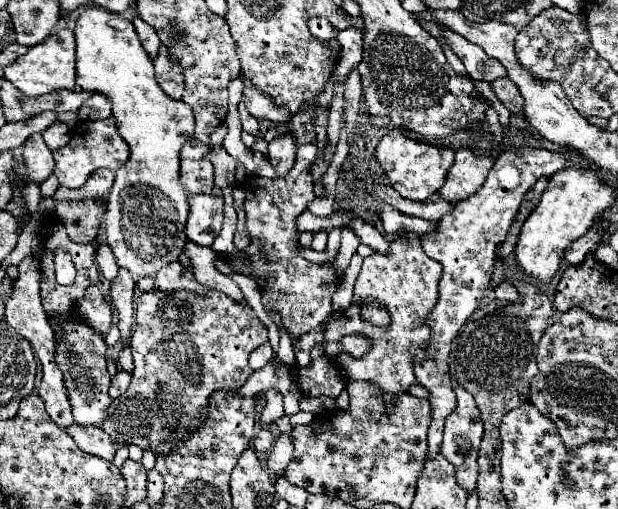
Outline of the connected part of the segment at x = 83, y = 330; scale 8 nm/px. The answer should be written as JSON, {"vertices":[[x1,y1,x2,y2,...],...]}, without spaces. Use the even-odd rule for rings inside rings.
{"vertices":[[75,327,75,331,67,331,67,335,59,335,57,337,57,363,59,369,65,375,65,387,71,399,71,407,73,407,73,417,75,423,79,425,95,425,95,427,103,427,103,423,109,417,109,407,111,407,111,397,107,393,109,389,109,373,107,373,107,345,103,341,101,335,95,335,95,331,87,331,87,327]]}

